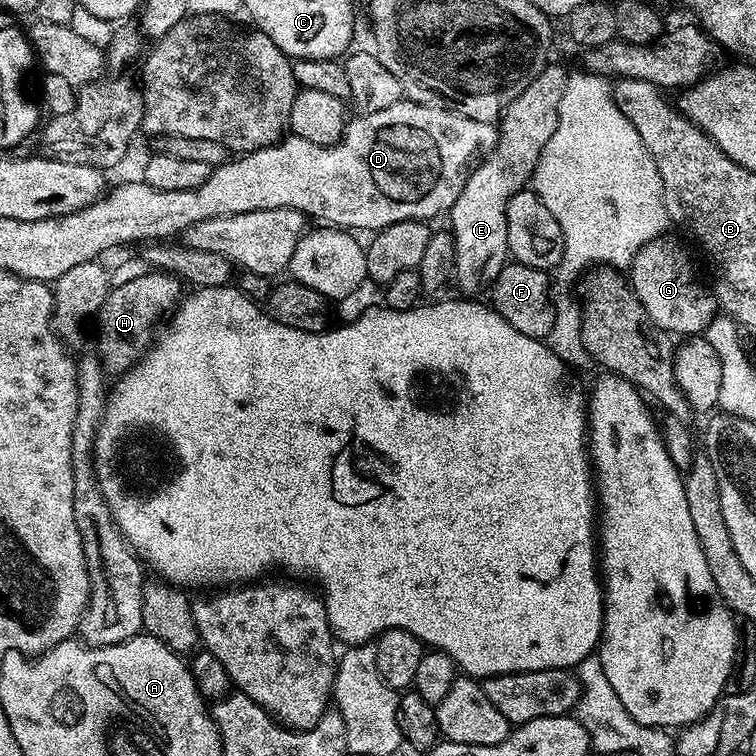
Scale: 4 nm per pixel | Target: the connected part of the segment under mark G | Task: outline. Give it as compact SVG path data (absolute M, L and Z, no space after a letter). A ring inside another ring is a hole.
M657 238L646 242L632 260L630 283L646 314L662 331L680 338L703 333L718 310L715 297L707 287L696 284L696 272L688 252L676 240Z

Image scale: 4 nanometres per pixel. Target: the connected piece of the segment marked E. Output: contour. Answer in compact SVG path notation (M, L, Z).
M549 62L542 74L514 98L514 102L504 110L498 121L496 144L491 152L479 161L468 176L468 182L458 202L450 209L452 225L450 231L456 243L455 283L465 297L476 298L480 291L491 289L509 259L506 242L506 206L514 194L525 191L535 177L538 158L554 135L563 106L563 95L568 86L569 69Z

